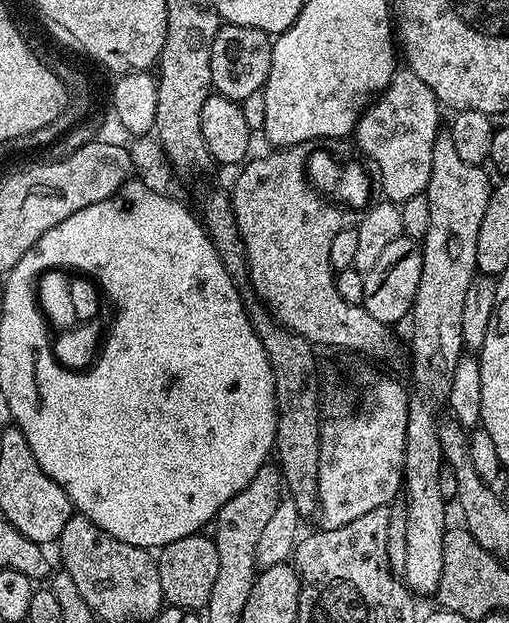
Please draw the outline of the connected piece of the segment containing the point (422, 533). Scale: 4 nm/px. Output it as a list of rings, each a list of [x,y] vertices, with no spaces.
[[[441,133],[435,138],[431,172],[425,192],[429,201],[429,229],[421,240],[421,285],[417,285],[409,316],[415,379],[421,386],[427,387],[424,395],[412,394],[407,404],[409,417],[403,462],[408,524],[405,567],[401,575],[406,586],[416,596],[434,596],[441,581],[443,539],[449,526],[449,503],[441,497],[439,474],[445,462],[438,436],[440,420],[435,419],[432,404],[438,399],[439,402],[446,400],[453,369],[465,349],[461,337],[461,313],[465,310],[465,292],[477,274],[477,229],[481,229],[481,217],[485,217],[485,209],[493,190],[493,179],[491,183],[490,177],[483,170],[482,166],[469,164],[457,153],[450,134]]]

